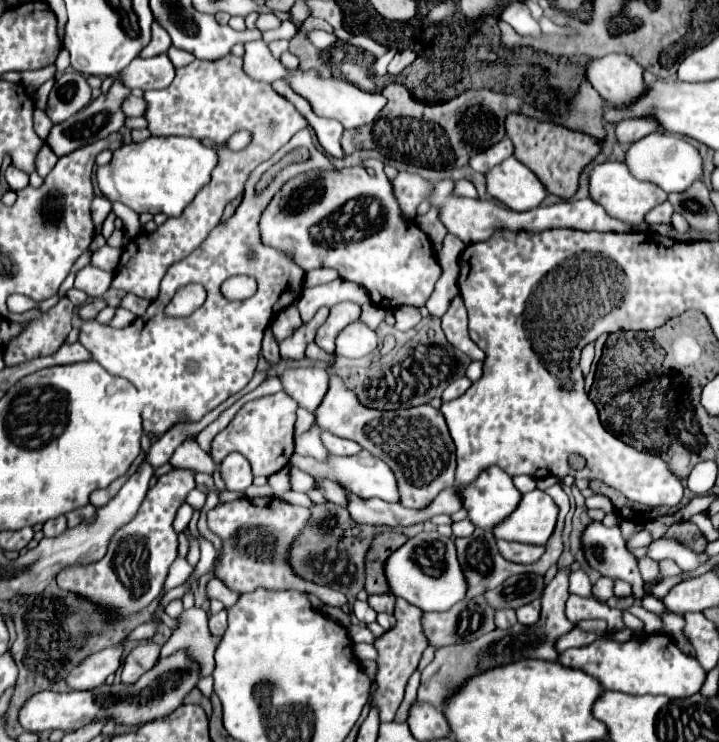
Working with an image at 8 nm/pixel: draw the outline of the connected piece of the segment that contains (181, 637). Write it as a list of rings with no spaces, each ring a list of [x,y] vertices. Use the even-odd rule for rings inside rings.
[[[200,608],[184,610],[176,618],[178,626],[172,630],[170,640],[162,646],[162,656],[168,656],[180,648],[190,650],[198,662],[202,662],[202,676],[212,674],[214,670],[214,650],[220,638],[214,638],[206,626],[208,616]]]

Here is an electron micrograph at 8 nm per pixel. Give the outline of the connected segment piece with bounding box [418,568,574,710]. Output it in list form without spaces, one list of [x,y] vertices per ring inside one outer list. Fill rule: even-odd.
[[[560,568],[558,574],[554,576],[554,580],[550,582],[550,586],[544,590],[542,596],[542,612],[540,612],[540,620],[532,626],[520,626],[514,624],[512,628],[506,630],[492,630],[476,640],[464,642],[464,644],[454,644],[454,646],[446,646],[442,650],[436,650],[434,660],[424,668],[422,672],[422,684],[418,688],[418,702],[426,702],[432,704],[438,710],[444,710],[446,702],[474,676],[486,672],[486,670],[494,670],[498,666],[506,666],[518,660],[526,660],[526,658],[536,658],[536,660],[558,660],[560,654],[556,650],[556,640],[564,634],[568,634],[574,626],[572,622],[568,622],[566,614],[564,614],[564,604],[568,600],[568,576],[570,570],[568,568]]]

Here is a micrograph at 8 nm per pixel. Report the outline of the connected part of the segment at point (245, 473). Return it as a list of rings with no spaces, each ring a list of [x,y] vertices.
[[[232,452],[222,460],[220,474],[230,492],[244,492],[252,484],[250,462],[238,452]]]

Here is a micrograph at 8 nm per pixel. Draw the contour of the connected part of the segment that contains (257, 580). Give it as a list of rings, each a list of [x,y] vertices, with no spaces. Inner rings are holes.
[[[238,498],[218,504],[208,510],[208,528],[222,538],[222,556],[214,564],[216,578],[220,578],[230,590],[242,594],[258,586],[264,588],[294,588],[306,594],[314,594],[328,606],[344,606],[346,596],[300,578],[290,566],[290,548],[294,540],[306,530],[310,522],[310,510],[304,506],[288,504],[280,498]]]

